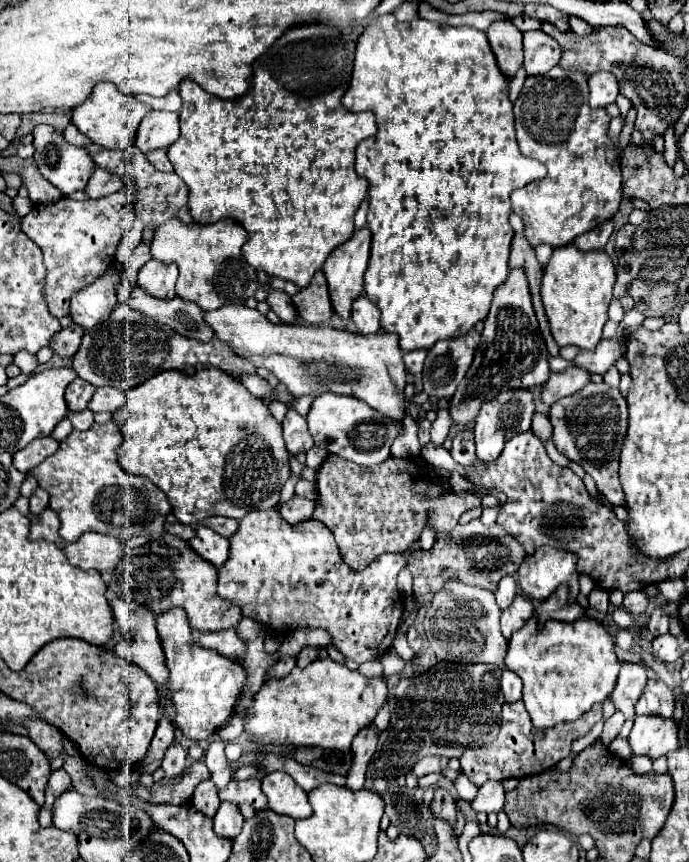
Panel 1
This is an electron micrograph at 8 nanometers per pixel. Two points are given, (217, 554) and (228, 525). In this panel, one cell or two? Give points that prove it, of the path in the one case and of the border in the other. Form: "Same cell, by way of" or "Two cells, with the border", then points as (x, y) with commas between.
Two cells, with the border (201, 524), (203, 524), (205, 527), (210, 527), (211, 529), (213, 529), (213, 531), (219, 533), (219, 535), (222, 535), (223, 537), (229, 539)

